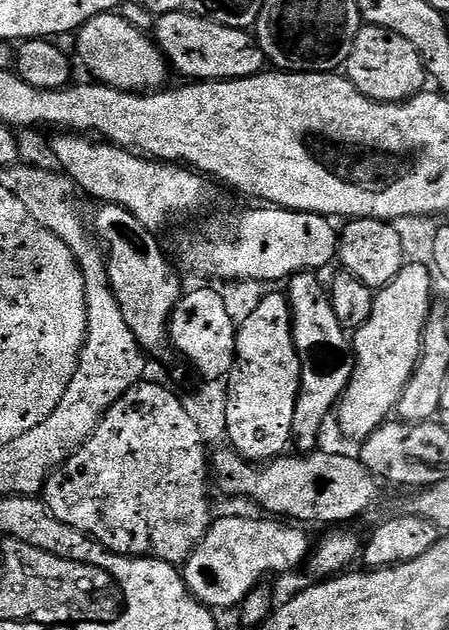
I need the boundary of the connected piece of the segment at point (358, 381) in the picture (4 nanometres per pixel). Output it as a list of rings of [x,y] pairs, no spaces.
[[[409,260],[376,291],[370,318],[355,330],[351,338],[349,383],[335,407],[335,419],[343,433],[367,436],[386,421],[387,407],[390,409],[400,395],[400,388],[421,355],[421,333],[431,316],[432,277],[430,267]]]

